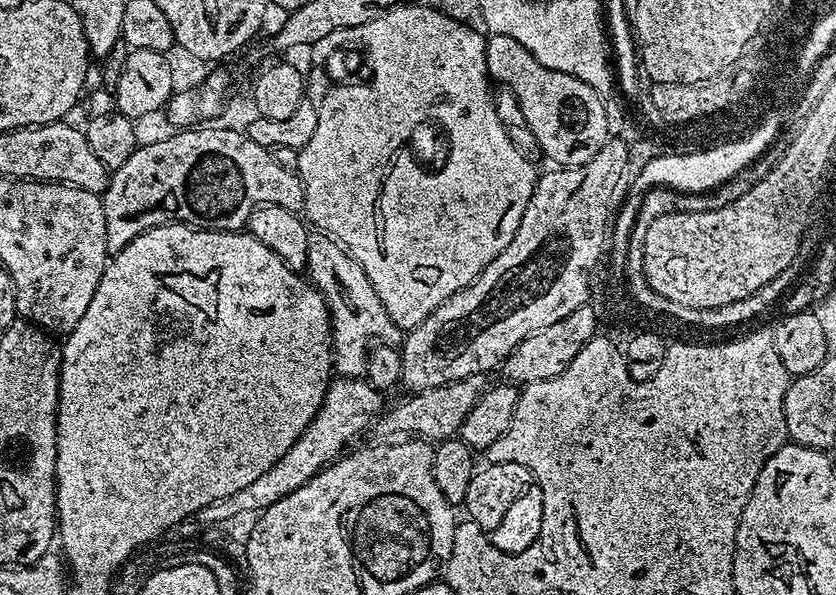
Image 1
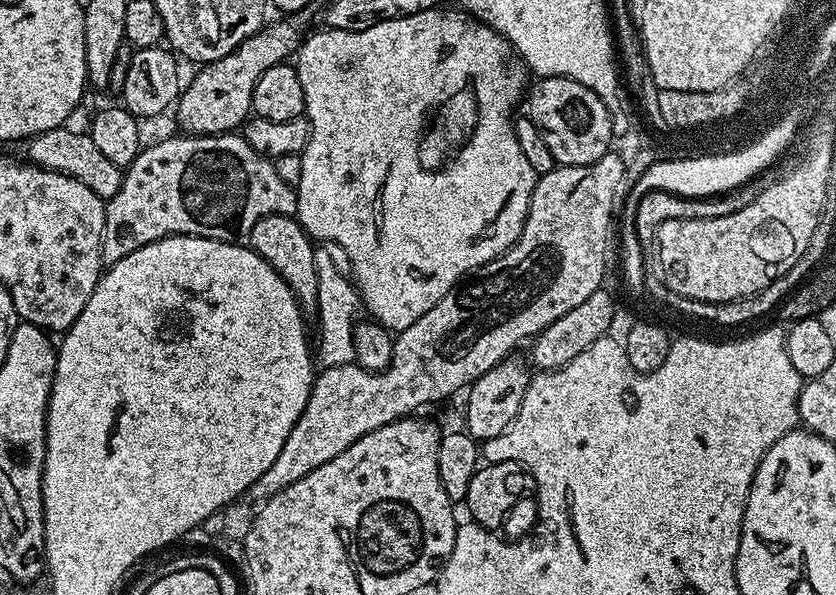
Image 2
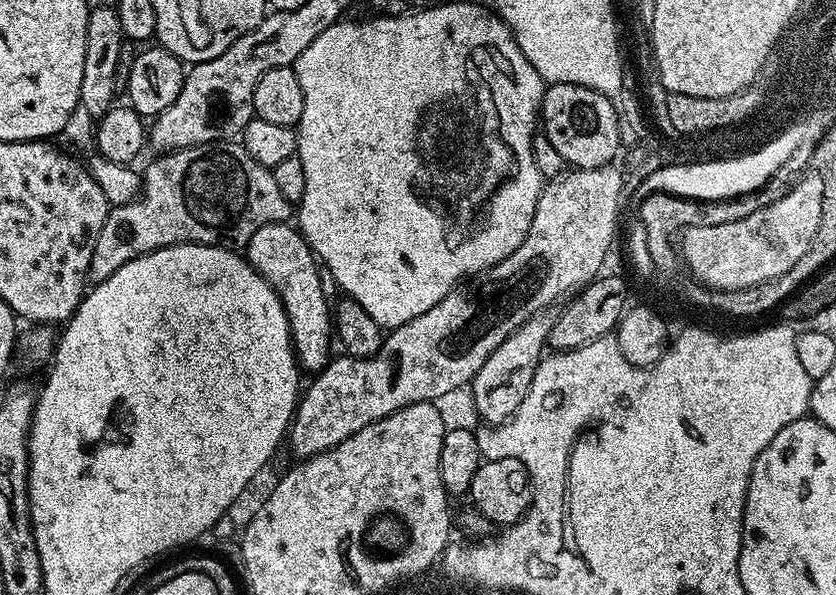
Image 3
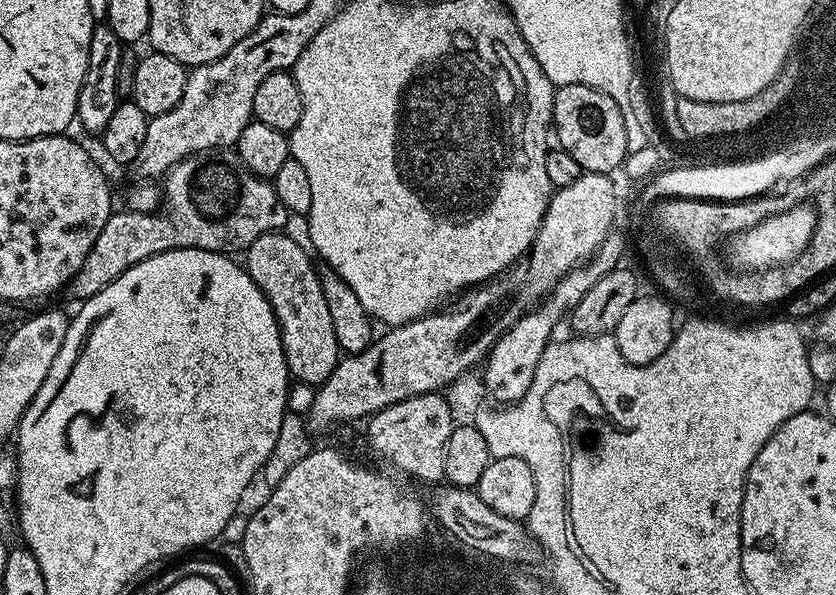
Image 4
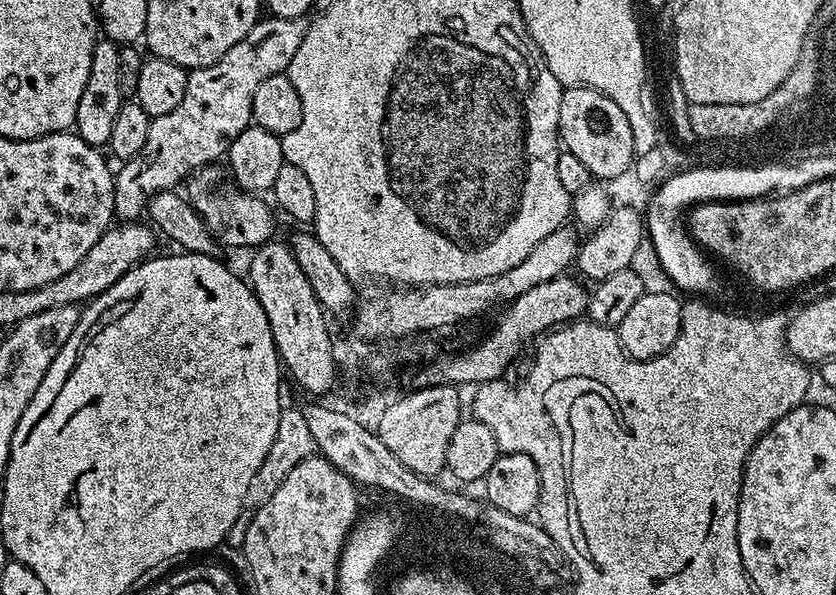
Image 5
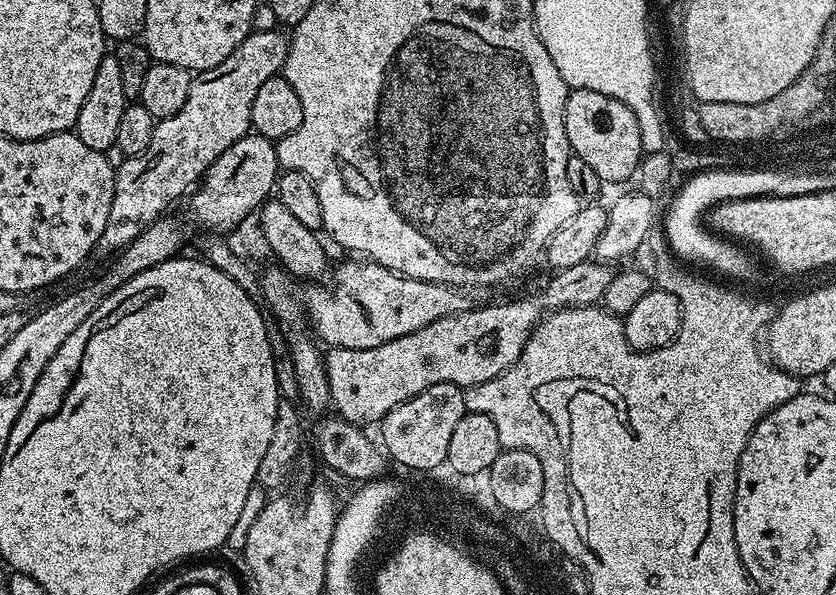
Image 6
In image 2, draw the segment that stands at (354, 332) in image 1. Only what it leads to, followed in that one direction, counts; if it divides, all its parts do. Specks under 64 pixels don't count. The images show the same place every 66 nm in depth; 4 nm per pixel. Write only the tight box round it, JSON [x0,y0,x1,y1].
[314,246,362,369]

